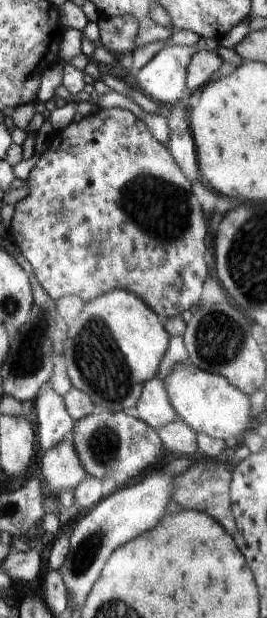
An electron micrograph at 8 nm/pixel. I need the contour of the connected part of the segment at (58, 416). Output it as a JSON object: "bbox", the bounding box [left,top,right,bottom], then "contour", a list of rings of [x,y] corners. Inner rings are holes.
{"bbox":[32,386,75,451],"contour":[[[44,386],[34,400],[32,421],[37,425],[36,434],[43,451],[69,438],[75,422],[67,413],[63,398],[53,387]]]}

